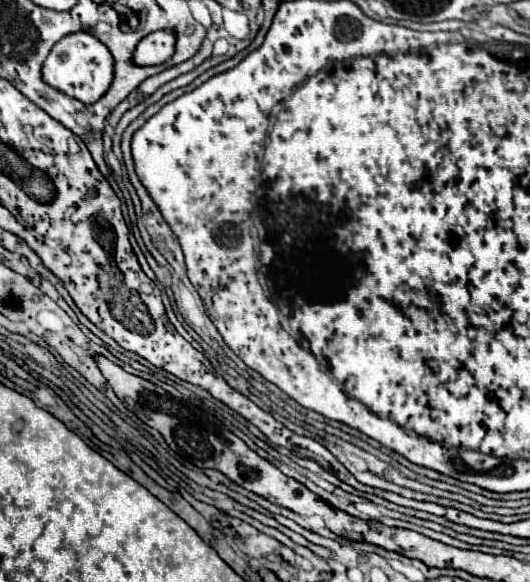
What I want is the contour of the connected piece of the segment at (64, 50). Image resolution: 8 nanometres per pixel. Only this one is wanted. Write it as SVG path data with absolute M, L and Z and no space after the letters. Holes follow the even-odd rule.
M75 32L75 34L61 38L53 46L51 54L47 56L43 64L43 78L53 88L65 92L71 98L77 98L79 102L83 102L83 92L91 88L95 92L93 102L97 102L109 88L109 80L113 82L113 56L109 54L109 48L103 42L99 42L93 34ZM105 70L107 70L107 80L105 80Z

